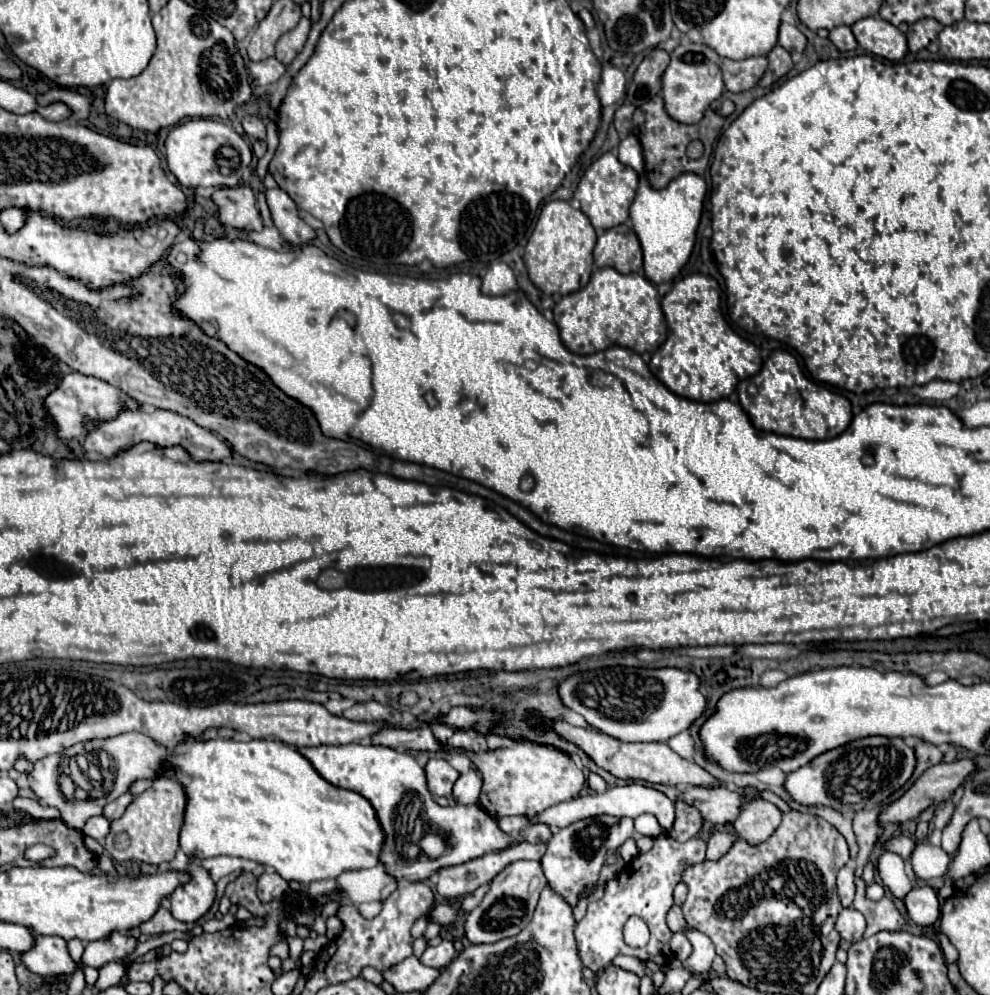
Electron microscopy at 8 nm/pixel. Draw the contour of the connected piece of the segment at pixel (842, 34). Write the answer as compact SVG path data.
M838 26L834 30L830 30L830 40L832 44L842 50L842 52L848 52L848 50L856 50L856 38L852 34L852 30L848 26Z

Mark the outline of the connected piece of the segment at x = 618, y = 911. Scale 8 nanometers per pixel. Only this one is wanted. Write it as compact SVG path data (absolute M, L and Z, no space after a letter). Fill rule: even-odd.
M658 836L654 840L654 846L646 854L638 854L630 864L624 866L624 870L618 874L618 878L610 880L604 888L604 896L598 900L590 900L586 916L576 926L576 946L580 960L586 968L592 972L604 970L610 966L612 958L616 954L628 954L636 956L642 962L650 960L662 966L662 956L672 958L670 950L670 938L672 930L666 924L666 914L670 912L674 900L672 892L674 886L680 882L680 872L684 864L696 864L706 860L706 842L698 836L690 838L688 842L680 844L670 836ZM636 914L640 916L648 928L650 928L650 942L644 948L630 948L622 938L622 928L626 920Z

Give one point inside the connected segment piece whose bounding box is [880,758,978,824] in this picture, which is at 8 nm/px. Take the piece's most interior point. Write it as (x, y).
(938, 783)

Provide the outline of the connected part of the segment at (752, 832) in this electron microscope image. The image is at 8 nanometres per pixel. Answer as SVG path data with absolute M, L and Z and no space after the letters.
M750 798L740 808L740 814L736 822L732 822L732 828L738 838L746 840L750 846L758 846L776 832L780 820L782 820L782 812L772 802Z

